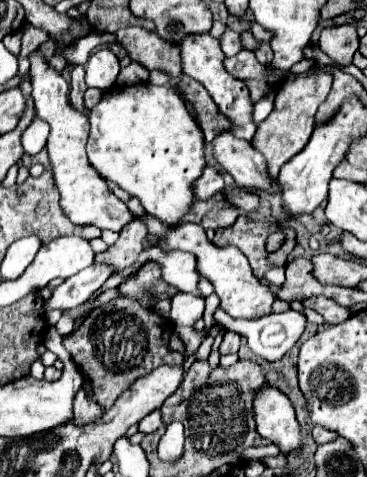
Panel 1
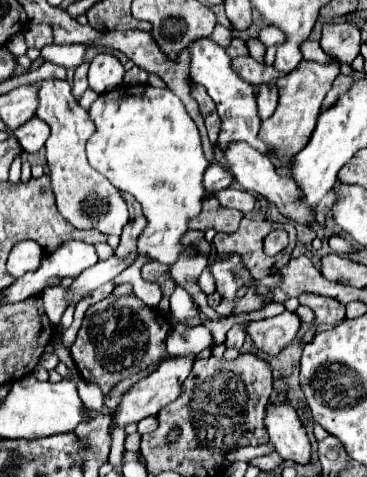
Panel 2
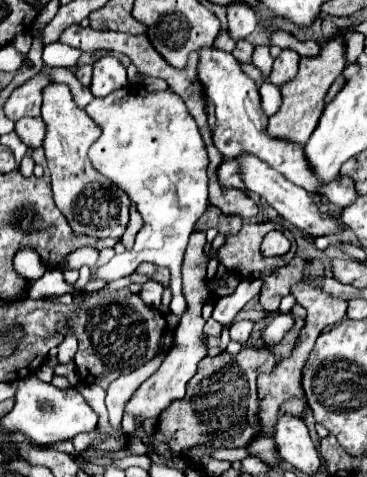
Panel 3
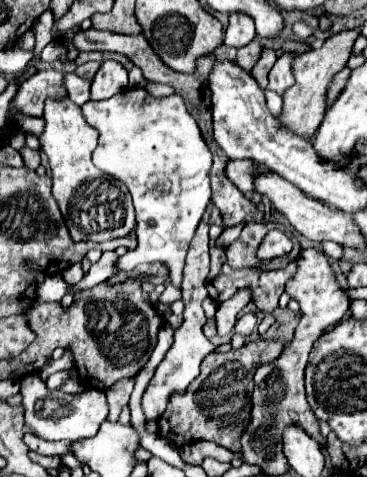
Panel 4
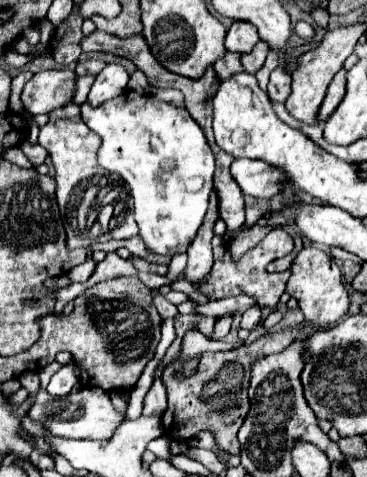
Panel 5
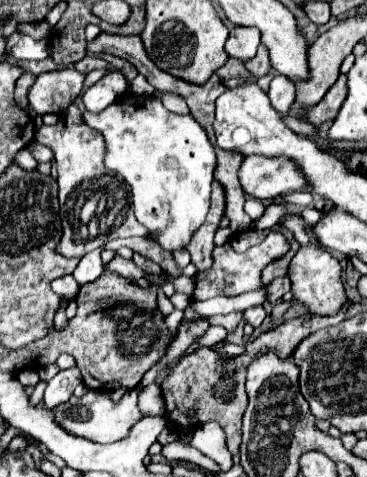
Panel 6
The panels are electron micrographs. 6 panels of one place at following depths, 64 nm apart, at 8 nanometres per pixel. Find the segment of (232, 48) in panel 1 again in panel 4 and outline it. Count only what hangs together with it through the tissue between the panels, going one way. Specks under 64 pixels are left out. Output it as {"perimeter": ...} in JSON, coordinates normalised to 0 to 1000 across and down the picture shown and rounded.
{"perimeter":[[[687,88],[687,92],[670,92],[670,101],[649,101],[649,113],[643,113],[643,134],[654,143],[665,143],[670,151],[687,147],[687,138],[698,134],[703,117],[708,117],[708,88]]]}

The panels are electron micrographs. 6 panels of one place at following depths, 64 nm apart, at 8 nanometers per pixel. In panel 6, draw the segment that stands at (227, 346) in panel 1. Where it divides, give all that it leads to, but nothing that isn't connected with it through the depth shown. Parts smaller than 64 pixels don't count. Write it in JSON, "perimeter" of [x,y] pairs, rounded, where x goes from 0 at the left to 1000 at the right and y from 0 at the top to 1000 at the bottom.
{"perimeter":[[[687,642],[687,646],[665,650],[665,675],[692,688],[703,688],[719,675],[719,667],[725,667],[725,650],[714,642]]]}

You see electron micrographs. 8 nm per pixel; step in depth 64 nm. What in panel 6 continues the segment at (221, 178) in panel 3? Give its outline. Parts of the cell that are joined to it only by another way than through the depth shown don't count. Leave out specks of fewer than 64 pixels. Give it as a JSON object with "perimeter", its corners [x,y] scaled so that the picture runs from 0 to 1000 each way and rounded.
{"perimeter":[[[676,327],[654,344],[649,373],[665,403],[703,419],[741,419],[834,394],[828,369],[785,331],[752,335],[725,327]]]}

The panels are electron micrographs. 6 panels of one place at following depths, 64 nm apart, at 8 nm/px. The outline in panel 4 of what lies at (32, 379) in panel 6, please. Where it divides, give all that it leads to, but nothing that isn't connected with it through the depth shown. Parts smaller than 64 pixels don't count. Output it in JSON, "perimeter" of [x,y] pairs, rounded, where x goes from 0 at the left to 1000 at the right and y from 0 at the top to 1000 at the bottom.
{"perimeter":[[[76,784],[54,795],[54,824],[65,851],[65,889],[71,897],[114,922],[218,922],[251,918],[272,885],[294,876],[289,830],[272,818],[240,818],[223,826],[174,826],[158,818],[136,818],[104,784]]]}

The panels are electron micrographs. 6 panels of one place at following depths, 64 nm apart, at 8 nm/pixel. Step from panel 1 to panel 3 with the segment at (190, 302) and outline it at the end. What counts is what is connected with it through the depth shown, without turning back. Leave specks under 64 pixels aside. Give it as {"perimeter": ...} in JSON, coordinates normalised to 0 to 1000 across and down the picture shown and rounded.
{"perimeter":[[[392,180],[327,184],[283,205],[256,205],[234,222],[234,239],[278,273],[272,289],[240,314],[251,348],[311,390],[332,394],[371,423],[376,444],[392,457],[365,520],[316,532],[294,553],[267,558],[267,566],[245,574],[245,591],[300,591],[354,579],[387,549],[458,558],[469,600],[480,600],[463,654],[496,662],[507,654],[490,579],[496,541],[529,470],[567,432],[567,327],[540,264],[485,197],[469,189],[409,193]]]}

